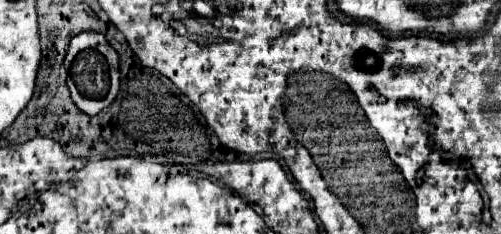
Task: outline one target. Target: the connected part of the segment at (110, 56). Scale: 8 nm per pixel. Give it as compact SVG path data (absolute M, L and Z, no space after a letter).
M99 32L77 34L67 48L65 68L67 68L67 86L71 90L71 100L77 104L77 108L87 112L89 116L99 114L115 100L119 92L119 56L103 34Z

